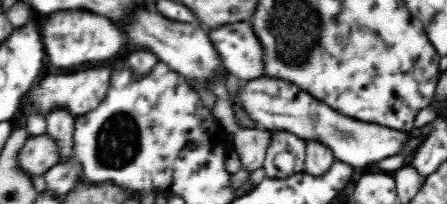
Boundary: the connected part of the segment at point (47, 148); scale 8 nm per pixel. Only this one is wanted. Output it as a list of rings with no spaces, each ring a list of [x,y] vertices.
[[[47,131],[42,135],[31,136],[19,153],[18,165],[31,176],[45,173],[61,161],[61,150],[57,143]]]

